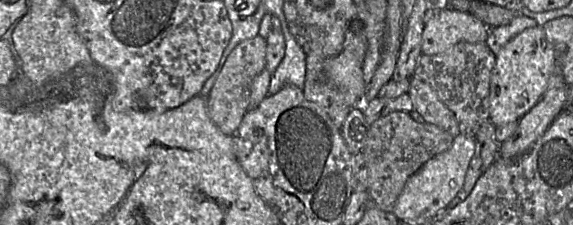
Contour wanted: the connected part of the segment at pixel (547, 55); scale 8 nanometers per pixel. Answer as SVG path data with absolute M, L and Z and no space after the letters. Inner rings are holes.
M541 25L527 28L514 36L496 55L489 84L489 121L496 127L518 121L529 112L548 89L554 71L556 51L547 41Z

